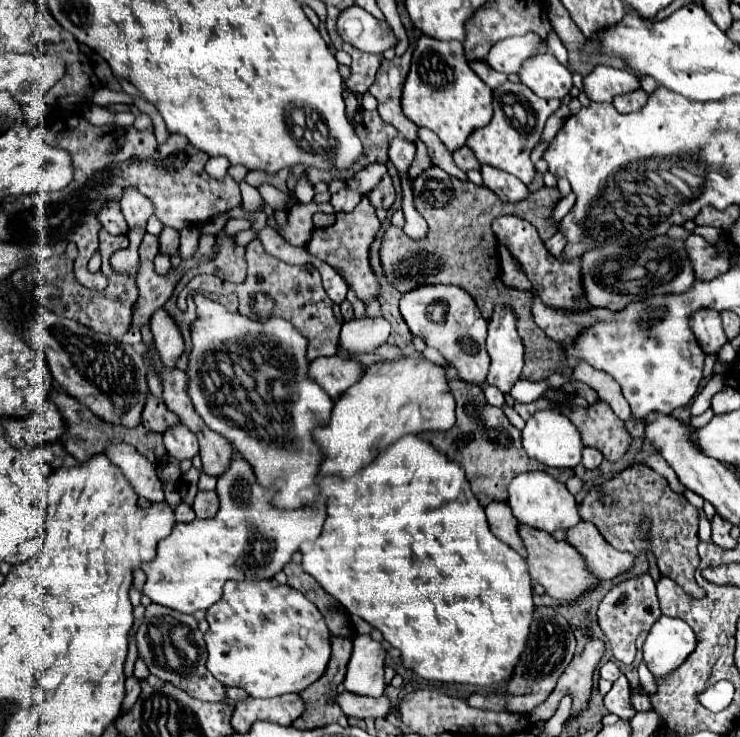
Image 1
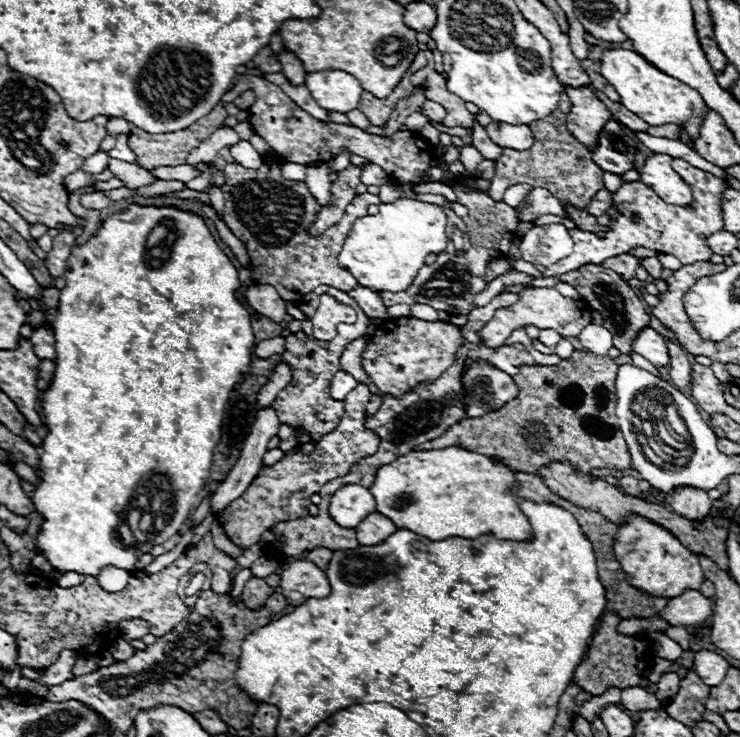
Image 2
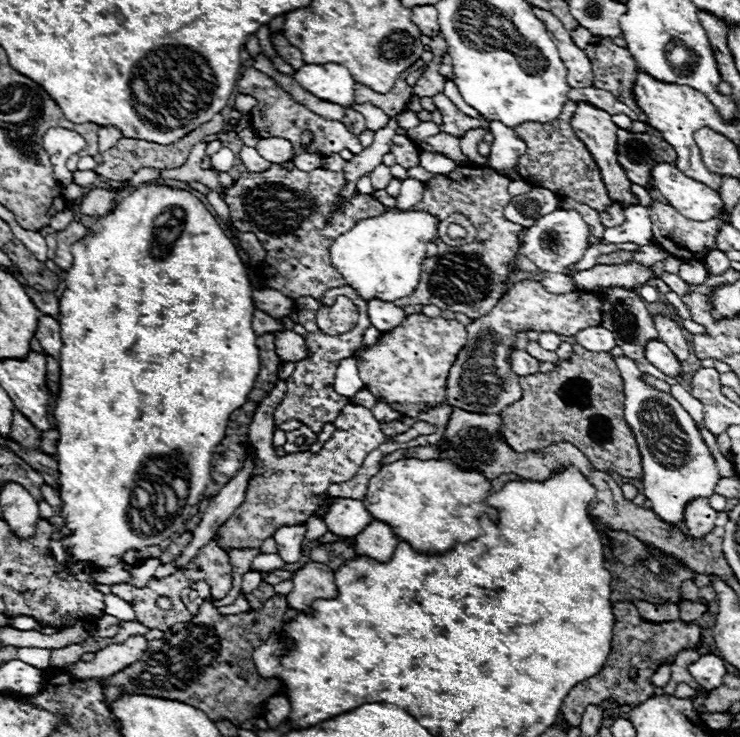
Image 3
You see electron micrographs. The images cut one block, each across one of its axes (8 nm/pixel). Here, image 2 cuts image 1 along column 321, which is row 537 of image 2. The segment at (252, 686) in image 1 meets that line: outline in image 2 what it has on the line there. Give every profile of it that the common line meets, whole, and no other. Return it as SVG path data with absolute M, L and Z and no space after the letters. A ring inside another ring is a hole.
M634 514L626 520L626 524L618 526L612 550L614 558L620 564L620 570L626 574L628 584L642 592L648 592L650 596L676 598L684 590L698 590L704 582L704 572L700 568L698 556L682 546L682 542L672 532L648 518Z

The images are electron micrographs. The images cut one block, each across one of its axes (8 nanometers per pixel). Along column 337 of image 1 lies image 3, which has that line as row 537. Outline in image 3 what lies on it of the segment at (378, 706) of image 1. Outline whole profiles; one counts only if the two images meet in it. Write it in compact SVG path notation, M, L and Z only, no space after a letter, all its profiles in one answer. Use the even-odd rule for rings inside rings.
M694 498L684 508L684 524L694 538L702 538L710 528L714 528L718 512L708 504L708 498Z

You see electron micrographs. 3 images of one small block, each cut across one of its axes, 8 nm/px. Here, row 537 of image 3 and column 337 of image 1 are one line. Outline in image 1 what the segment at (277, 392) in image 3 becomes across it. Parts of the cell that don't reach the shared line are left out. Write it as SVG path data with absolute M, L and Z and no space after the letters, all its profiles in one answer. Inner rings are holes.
M362 196L362 200L358 202L358 206L348 212L348 214L338 214L336 216L336 222L328 228L314 228L312 236L310 236L310 242L306 244L306 250L328 262L330 266L334 266L344 282L356 292L356 296L366 304L368 300L374 300L378 294L380 294L380 284L378 284L378 278L370 266L370 246L372 242L376 240L376 234L380 230L380 222L376 218L376 208L372 206L372 202Z

